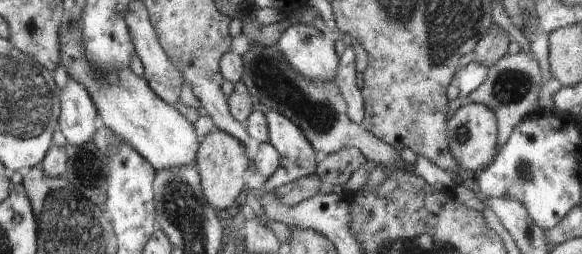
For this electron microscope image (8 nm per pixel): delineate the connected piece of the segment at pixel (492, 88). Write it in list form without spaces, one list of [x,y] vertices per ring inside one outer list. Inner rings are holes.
[[[530,51],[509,52],[489,67],[487,78],[478,89],[468,95],[470,103],[487,105],[494,111],[497,121],[497,143],[504,146],[514,128],[538,111],[538,93],[542,82],[541,69],[536,56]]]

